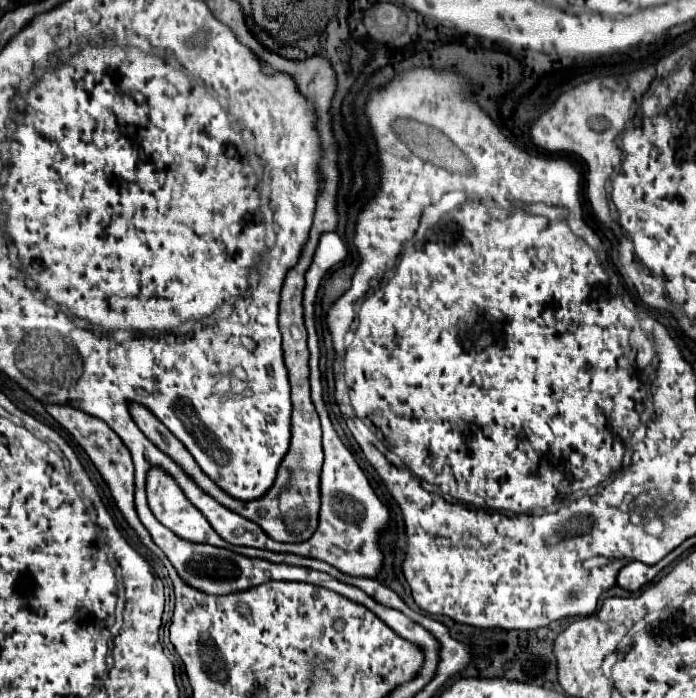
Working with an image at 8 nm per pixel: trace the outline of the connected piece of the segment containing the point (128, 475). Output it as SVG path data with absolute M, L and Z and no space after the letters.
M46 406L46 410L48 410L48 414L52 414L52 418L56 422L60 422L74 436L74 440L90 456L90 460L94 462L96 470L106 480L106 484L110 488L110 494L112 494L118 510L122 512L122 516L128 522L128 526L138 534L140 542L144 546L152 546L154 542L152 542L150 534L144 530L144 526L140 524L140 518L138 518L136 508L134 508L134 488L132 488L132 484L134 484L134 480L132 480L132 468L134 466L132 466L132 458L128 454L128 448L120 442L118 434L112 428L108 428L106 422L100 422L98 418L92 418L92 416L88 416L88 414L84 414L84 412L76 410L76 408L70 408L70 406Z

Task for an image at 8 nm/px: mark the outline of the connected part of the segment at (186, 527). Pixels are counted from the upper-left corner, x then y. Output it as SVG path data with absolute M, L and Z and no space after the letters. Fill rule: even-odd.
M152 468L148 472L148 484L146 484L146 492L148 492L148 504L152 514L156 516L156 520L160 524L164 524L168 530L172 530L178 538L194 542L194 544L212 544L212 546L220 546L220 548L228 548L234 550L242 556L248 558L260 558L260 550L256 548L242 548L242 546L228 546L228 542L224 542L214 530L212 526L208 526L208 520L184 498L182 490L176 486L176 482L172 482L172 478L168 478L168 474L164 474L164 470L160 468Z

